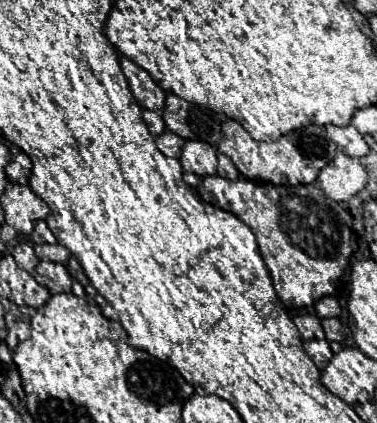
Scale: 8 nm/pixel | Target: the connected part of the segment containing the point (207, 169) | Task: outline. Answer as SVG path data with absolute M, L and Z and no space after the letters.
M187 141L181 151L181 167L199 177L215 175L217 171L217 151L209 143Z

